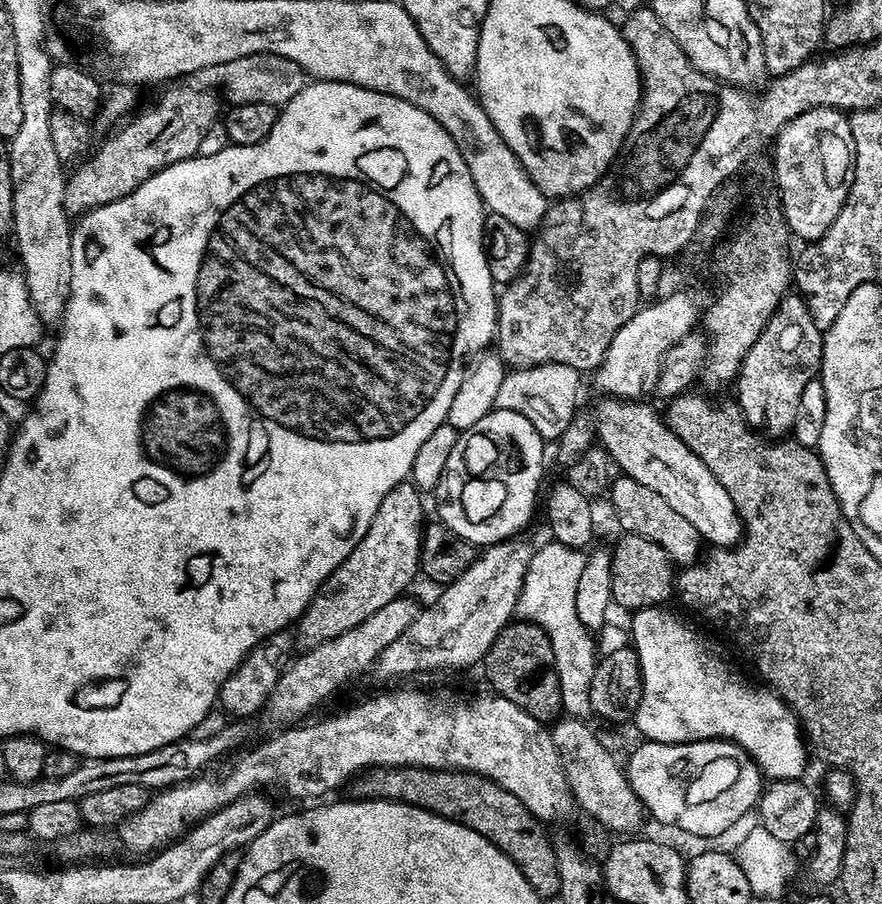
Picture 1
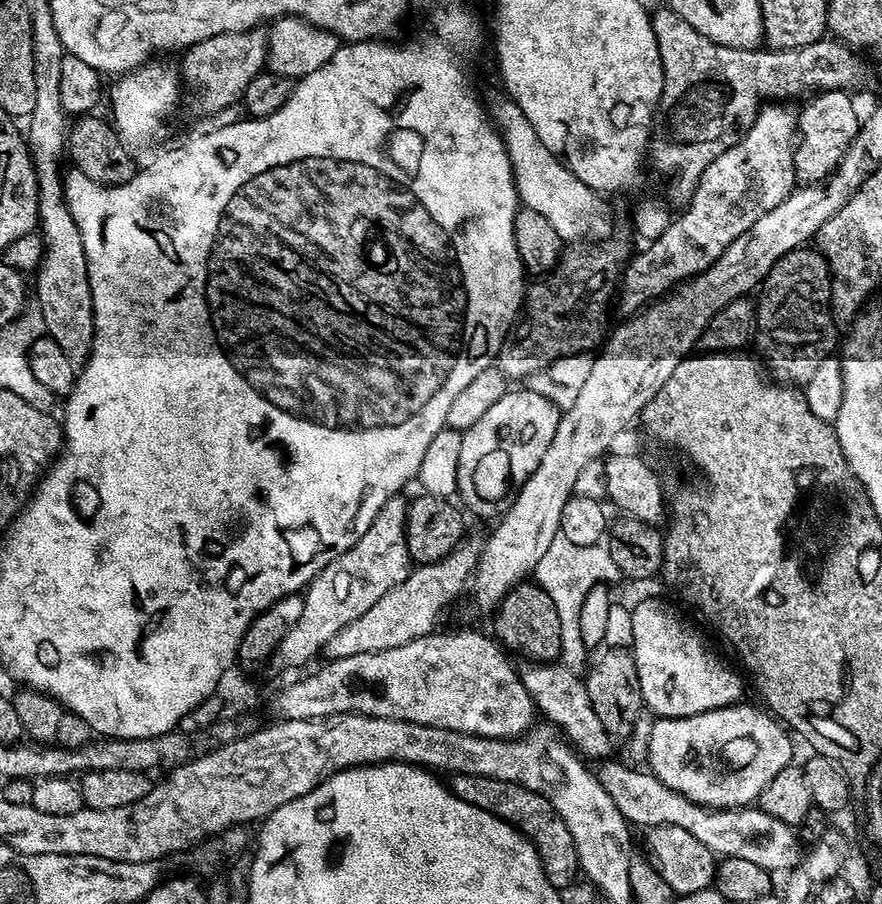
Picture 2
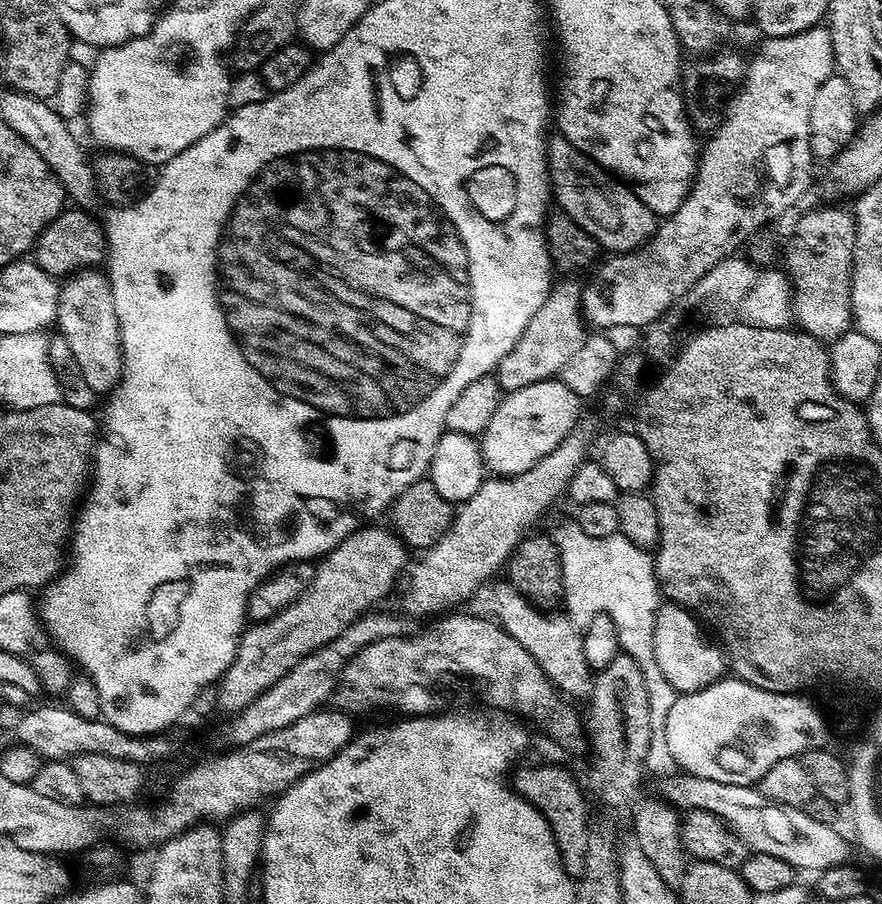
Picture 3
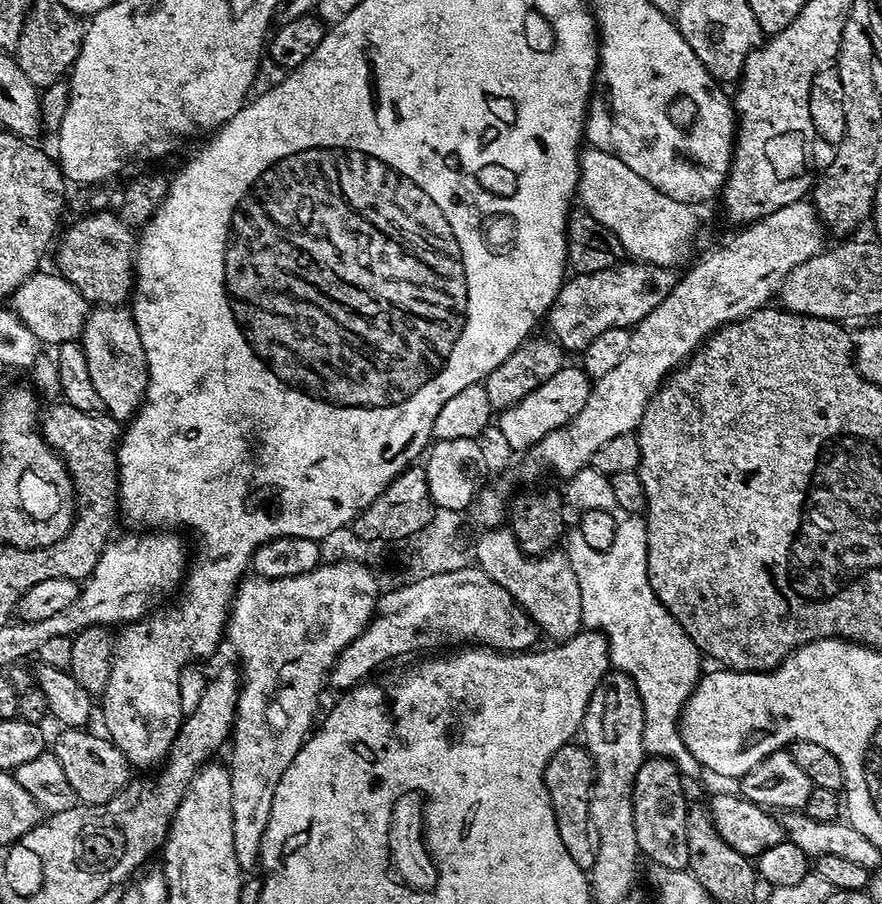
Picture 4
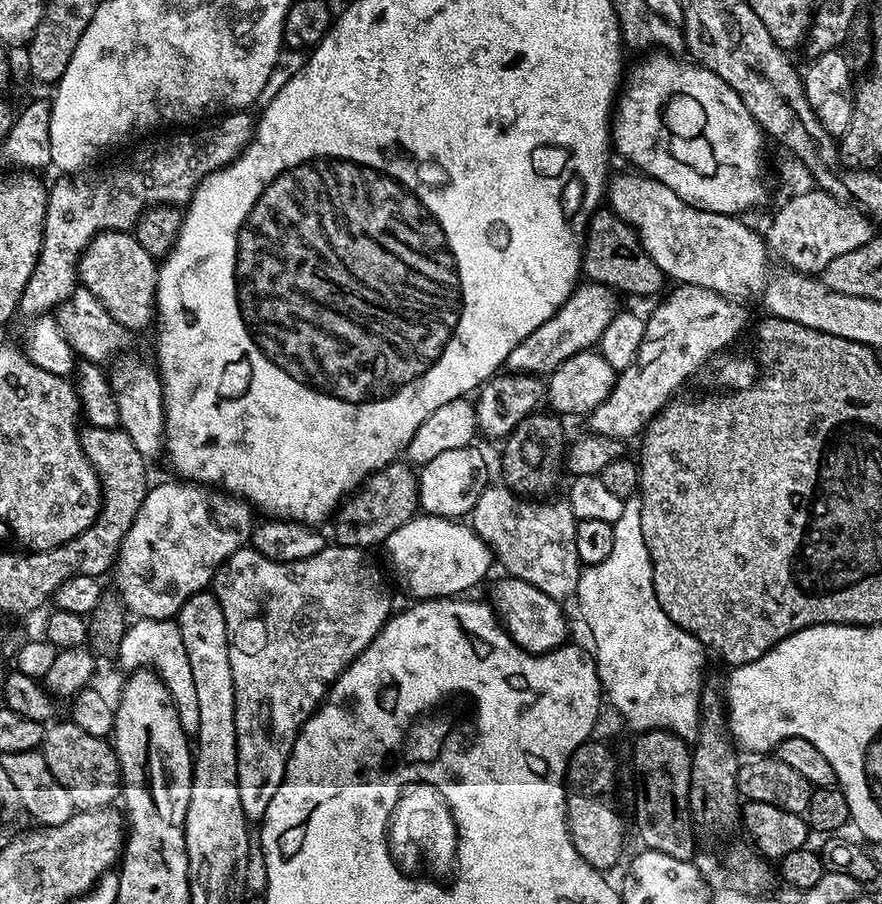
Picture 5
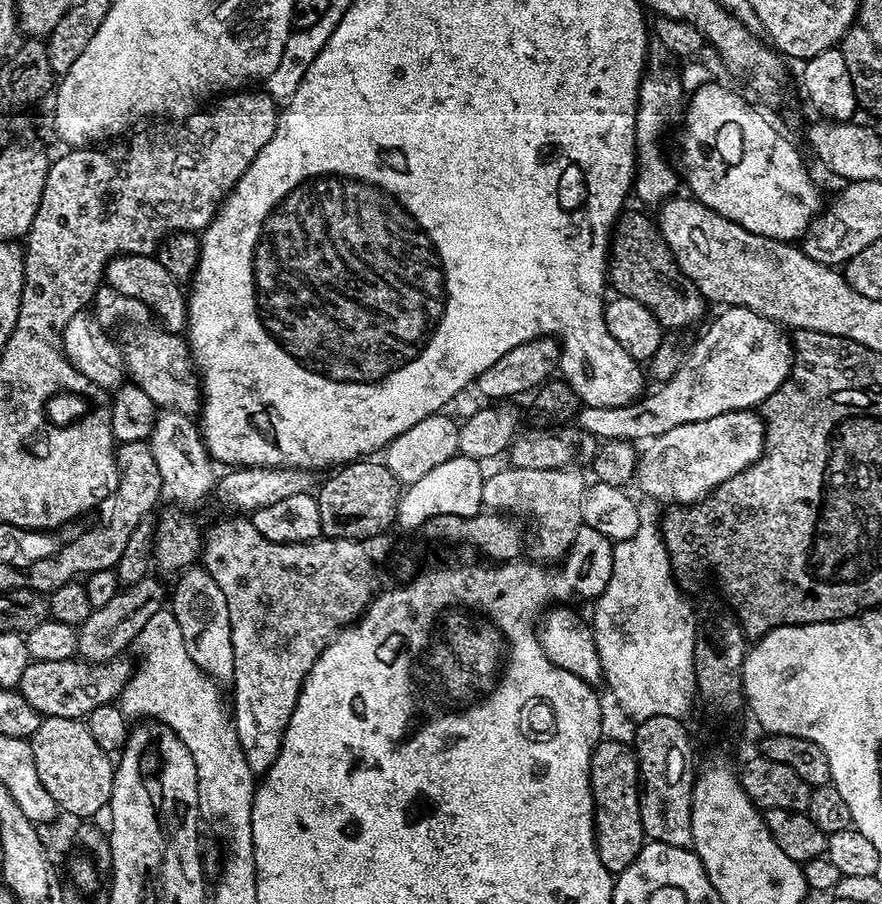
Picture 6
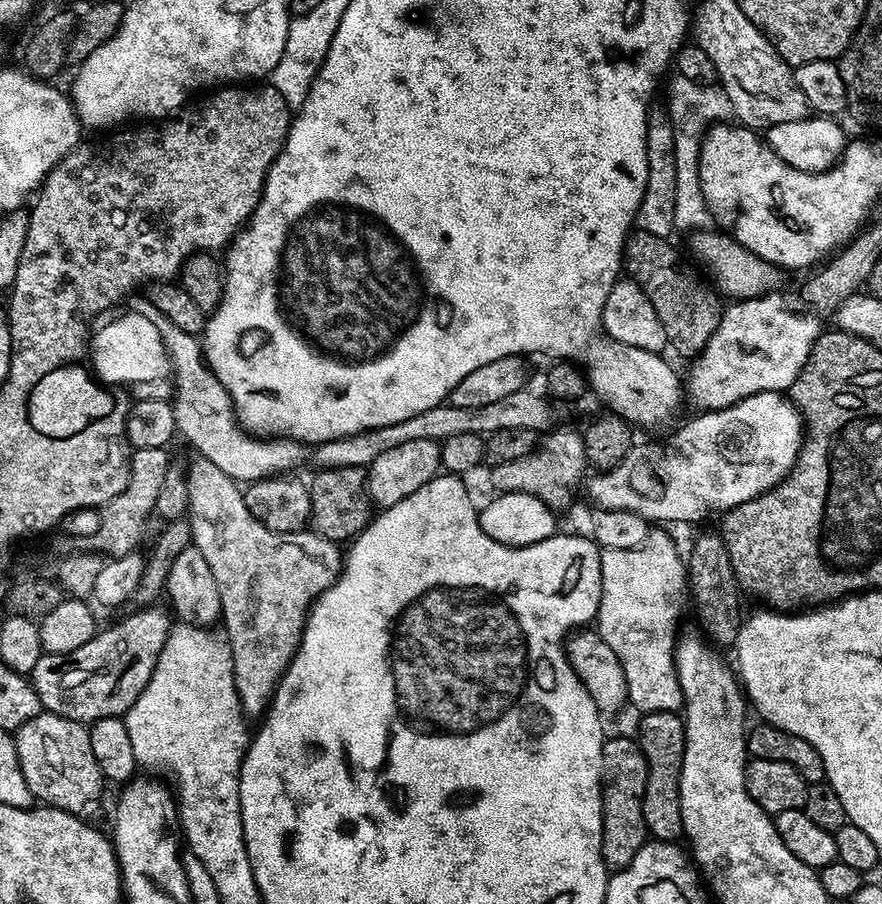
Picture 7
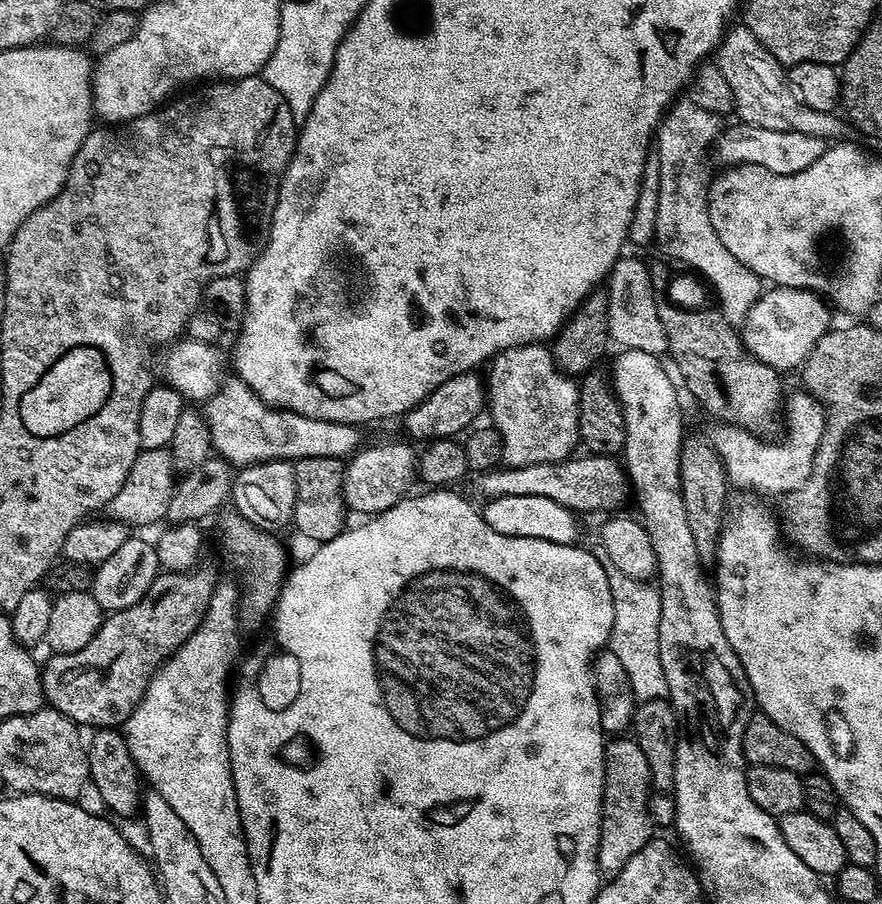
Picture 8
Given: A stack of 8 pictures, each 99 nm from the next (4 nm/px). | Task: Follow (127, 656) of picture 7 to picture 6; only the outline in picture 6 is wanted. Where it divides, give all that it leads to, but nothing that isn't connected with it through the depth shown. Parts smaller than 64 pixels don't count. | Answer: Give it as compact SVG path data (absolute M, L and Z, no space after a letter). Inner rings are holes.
M73 658L71 660L63 660L62 662L38 662L37 660L29 662L26 666L26 670L22 673L22 682L18 686L19 694L22 698L26 700L34 708L38 710L41 717L53 716L54 718L74 718L75 720L84 720L91 712L98 710L98 706L106 706L107 704L119 701L122 690L126 686L129 676L132 675L134 671L133 665L127 664L124 658L117 658L110 661L102 661L100 664L91 664L81 658Z

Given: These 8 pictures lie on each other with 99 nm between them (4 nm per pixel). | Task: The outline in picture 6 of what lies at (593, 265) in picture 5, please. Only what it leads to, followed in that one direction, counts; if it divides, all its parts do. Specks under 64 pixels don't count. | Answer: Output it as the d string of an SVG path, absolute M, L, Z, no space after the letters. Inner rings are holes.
M647 211L621 212L612 230L608 245L608 284L616 296L634 298L642 302L654 318L658 318L661 329L688 328L704 316L706 301L698 286L682 274L670 246L660 233L659 223L647 216Z

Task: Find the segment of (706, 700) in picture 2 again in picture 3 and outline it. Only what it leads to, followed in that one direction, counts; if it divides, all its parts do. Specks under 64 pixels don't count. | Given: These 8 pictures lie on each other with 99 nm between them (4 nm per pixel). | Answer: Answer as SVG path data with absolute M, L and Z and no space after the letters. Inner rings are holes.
M664 602L656 611L654 658L658 670L664 676L666 683L672 687L673 693L697 692L725 675L725 653L715 643L712 645L704 637L703 631L705 632L705 629L701 621L680 604Z

